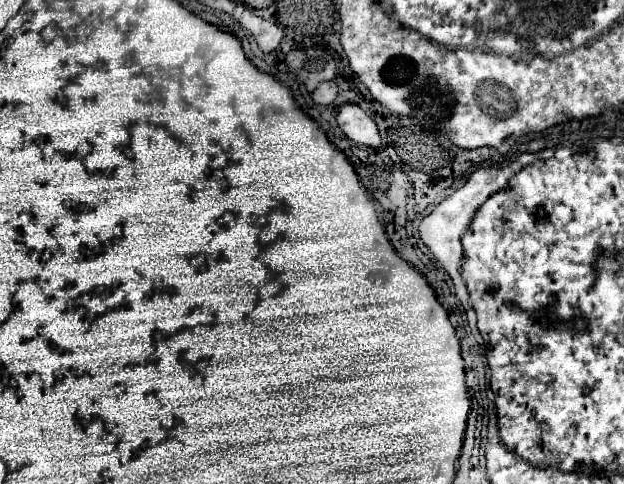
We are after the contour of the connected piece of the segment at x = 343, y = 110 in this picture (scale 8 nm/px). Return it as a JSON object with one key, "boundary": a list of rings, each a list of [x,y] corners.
{"boundary":[[[341,105],[337,113],[337,123],[351,141],[367,147],[379,147],[381,137],[377,125],[359,105]]]}

